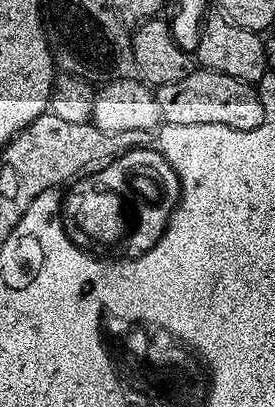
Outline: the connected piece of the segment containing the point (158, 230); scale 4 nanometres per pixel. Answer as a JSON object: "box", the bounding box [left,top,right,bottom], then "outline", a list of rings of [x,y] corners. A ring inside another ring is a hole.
{"box":[61,146,181,258],"outline":[[[142,146],[112,157],[93,174],[93,184],[81,178],[70,183],[64,193],[61,223],[65,226],[65,233],[74,242],[80,241],[80,236],[94,236],[97,240],[117,240],[126,236],[120,254],[125,258],[141,256],[151,250],[151,246],[155,246],[165,233],[165,227],[169,225],[171,214],[181,198],[175,170],[171,170],[160,152]]]}

